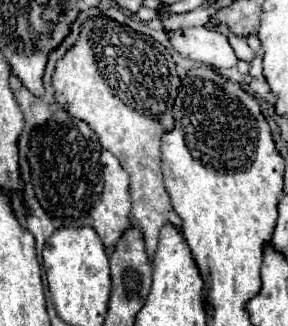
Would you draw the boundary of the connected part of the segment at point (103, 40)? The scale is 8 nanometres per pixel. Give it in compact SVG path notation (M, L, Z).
M93 18L81 26L81 36L77 44L65 54L63 60L57 62L57 70L53 74L53 88L57 102L73 116L89 124L89 128L99 136L101 146L109 150L121 164L121 168L129 174L129 192L133 200L133 226L143 232L145 246L149 258L153 258L159 242L159 232L163 226L171 224L177 230L183 228L181 218L175 214L171 206L171 198L165 190L165 180L161 172L161 136L173 130L173 102L177 96L177 88L181 80L175 70L175 62L169 50L155 42L151 36L137 34L127 26L117 24L107 18Z

